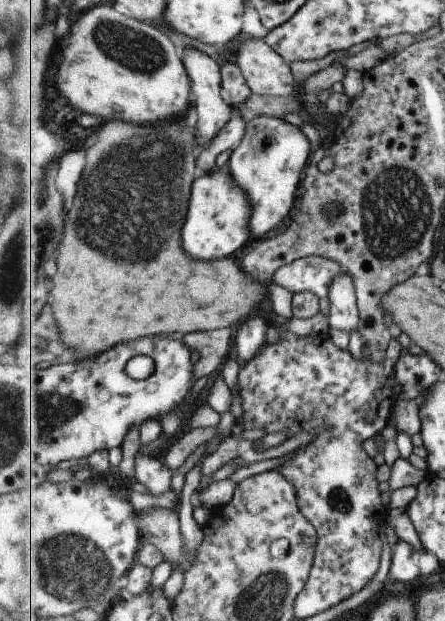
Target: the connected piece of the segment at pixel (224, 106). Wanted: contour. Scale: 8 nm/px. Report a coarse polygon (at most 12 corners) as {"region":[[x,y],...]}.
{"region":[[197,48],[183,49],[200,111],[201,145],[225,129],[233,106],[222,67]]}

